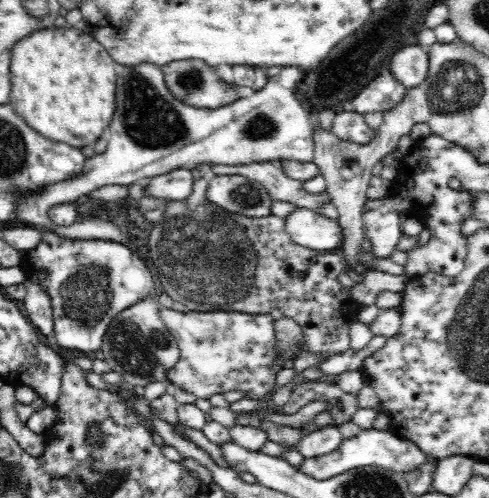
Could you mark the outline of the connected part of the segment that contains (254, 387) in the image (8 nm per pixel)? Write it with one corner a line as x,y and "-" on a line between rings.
161,308
161,320
174,336
180,349
179,361
167,372
167,380
193,394
196,399
209,400
214,394
240,391
250,400
268,401
273,398
276,373
272,362
276,360
277,339
275,321
271,315
248,315
242,312
176,312

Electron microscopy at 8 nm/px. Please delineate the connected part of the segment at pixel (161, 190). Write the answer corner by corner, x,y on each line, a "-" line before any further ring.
172,170
145,181
144,196
152,195
166,200
183,201
190,196
194,180
190,170

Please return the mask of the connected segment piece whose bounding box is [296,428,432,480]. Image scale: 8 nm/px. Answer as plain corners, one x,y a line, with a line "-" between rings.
372,428
368,430
362,429
356,436
343,439
342,444
328,454
314,458
305,458
296,469
302,474
307,474
316,480
326,480
338,476
348,469
368,465
405,473
417,469
428,459
432,459
432,457
421,452
411,440
396,436
392,430
377,430

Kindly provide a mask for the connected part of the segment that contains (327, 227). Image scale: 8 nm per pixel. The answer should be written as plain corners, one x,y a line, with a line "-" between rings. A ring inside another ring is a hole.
298,206
284,220
288,234
300,246
323,252
335,252
343,242
343,228
336,219
308,208

